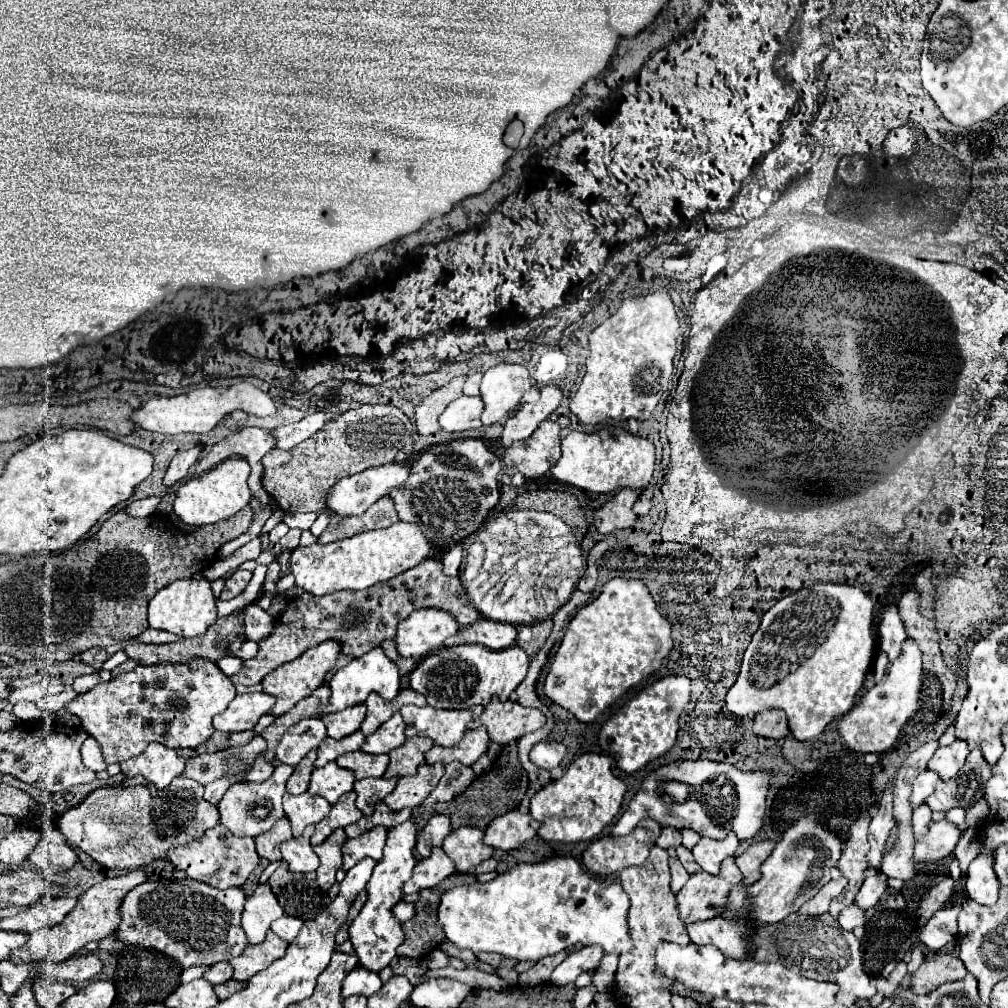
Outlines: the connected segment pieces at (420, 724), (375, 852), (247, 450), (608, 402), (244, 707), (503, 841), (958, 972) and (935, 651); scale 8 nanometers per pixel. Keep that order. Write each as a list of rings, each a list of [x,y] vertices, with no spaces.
[[[402,706],[402,720],[406,724],[404,734],[412,736],[428,736],[438,746],[456,746],[464,736],[468,722],[476,718],[474,710],[434,710],[432,706]]]
[[[376,826],[368,832],[364,832],[364,836],[358,838],[348,838],[342,852],[344,852],[344,870],[350,870],[352,866],[356,866],[362,858],[370,856],[374,860],[382,858],[382,848],[386,844],[386,836],[388,836],[388,828],[384,826]]]
[[[244,428],[236,434],[226,436],[222,442],[218,442],[210,454],[194,464],[194,472],[202,474],[212,470],[214,466],[218,466],[220,462],[232,458],[232,456],[242,456],[248,460],[248,464],[252,466],[252,478],[250,478],[250,486],[256,486],[256,480],[260,480],[260,476],[256,474],[256,466],[260,468],[260,460],[266,452],[270,452],[274,448],[272,444],[272,434],[264,432],[260,428]]]
[[[668,292],[646,298],[628,298],[590,334],[586,376],[570,402],[570,412],[582,422],[596,426],[604,420],[646,420],[668,390],[674,370],[678,318]]]
[[[266,692],[238,694],[220,716],[214,716],[212,726],[224,734],[252,730],[258,718],[266,714],[274,706],[274,702],[274,696],[268,696]]]
[[[510,810],[490,822],[484,834],[484,842],[498,850],[514,850],[522,842],[534,838],[536,830],[538,824],[536,820],[532,820],[532,816],[518,810]]]
[[[938,954],[928,956],[922,966],[914,972],[910,980],[910,990],[916,994],[928,994],[930,990],[936,990],[944,982],[962,980],[966,976],[966,968],[962,960],[950,956],[950,954]]]
[[[910,588],[898,602],[898,610],[900,610],[900,620],[906,628],[906,634],[910,640],[914,640],[922,652],[922,660],[924,660],[924,670],[938,676],[940,684],[942,684],[942,692],[944,692],[944,712],[950,710],[950,702],[956,690],[956,676],[948,670],[948,666],[942,662],[942,654],[938,648],[938,630],[934,620],[924,618],[918,612],[918,592],[914,588]]]

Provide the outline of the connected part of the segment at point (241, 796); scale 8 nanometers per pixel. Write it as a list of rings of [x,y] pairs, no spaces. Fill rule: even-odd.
[[[278,764],[276,770],[274,770],[274,774],[272,774],[266,782],[240,782],[240,784],[234,784],[232,788],[228,788],[226,794],[222,796],[220,804],[218,804],[218,810],[220,810],[220,816],[222,816],[220,822],[222,822],[234,836],[252,836],[252,838],[256,838],[258,834],[270,830],[272,824],[284,816],[284,812],[282,812],[282,796],[284,796],[284,792],[286,792],[284,784],[286,784],[286,780],[290,778],[292,772],[294,772],[292,766]],[[258,800],[268,800],[268,802],[274,806],[272,812],[270,812],[266,818],[262,818],[262,820],[252,814],[252,810],[254,810],[254,806],[256,806]]]

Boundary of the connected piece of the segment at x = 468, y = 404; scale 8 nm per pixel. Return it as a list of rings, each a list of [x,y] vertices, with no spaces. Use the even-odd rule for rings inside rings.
[[[460,396],[440,414],[440,426],[446,432],[462,432],[470,428],[480,428],[482,408],[484,404],[478,396]]]

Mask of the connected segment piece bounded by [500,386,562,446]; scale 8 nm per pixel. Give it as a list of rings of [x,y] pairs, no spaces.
[[[546,386],[540,390],[540,398],[530,404],[522,404],[522,408],[510,416],[504,424],[500,442],[502,446],[510,446],[512,442],[526,440],[532,436],[532,432],[540,426],[542,420],[546,420],[560,404],[562,390],[558,386]]]

